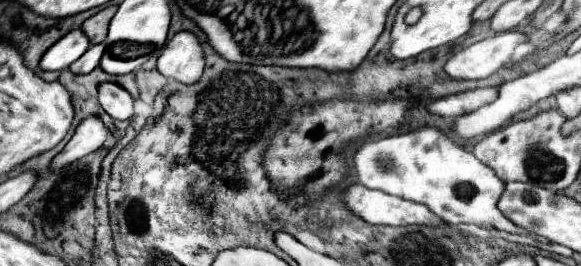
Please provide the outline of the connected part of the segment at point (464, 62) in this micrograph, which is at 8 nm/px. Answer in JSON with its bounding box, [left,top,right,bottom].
[443,32,527,80]

